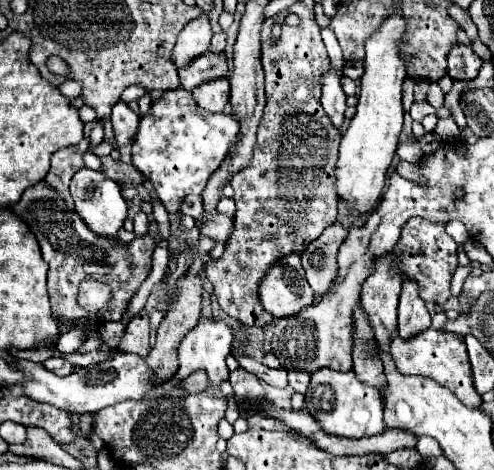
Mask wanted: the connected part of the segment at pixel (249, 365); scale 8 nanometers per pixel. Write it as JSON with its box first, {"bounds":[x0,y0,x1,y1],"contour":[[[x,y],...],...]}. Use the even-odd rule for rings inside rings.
{"bounds":[231,350,287,388],"contour":[[[233,350],[231,354],[233,354],[233,358],[239,362],[241,368],[245,368],[245,370],[251,372],[251,374],[255,374],[259,380],[267,382],[269,386],[277,386],[277,388],[285,388],[285,386],[287,386],[287,372],[285,372],[285,370],[271,370],[271,368],[267,368],[265,364],[253,360],[253,358],[247,358],[247,356],[243,356],[243,354],[237,354],[235,350]]]}

